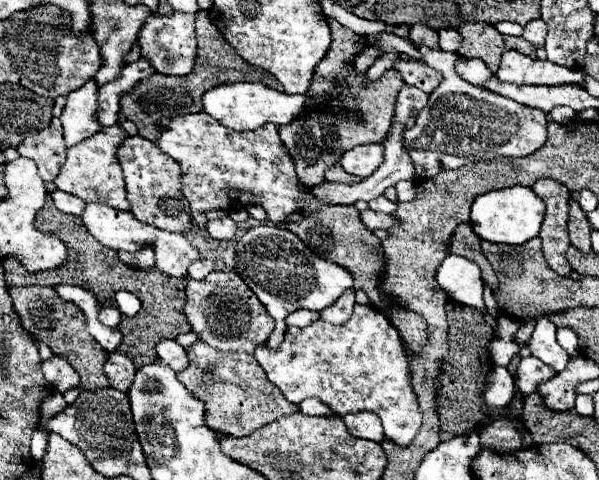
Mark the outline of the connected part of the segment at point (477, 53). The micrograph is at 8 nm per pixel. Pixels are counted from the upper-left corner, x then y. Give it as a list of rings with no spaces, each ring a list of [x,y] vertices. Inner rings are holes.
[[[463,23],[457,31],[463,37],[457,53],[465,59],[481,59],[493,73],[499,69],[501,55],[509,49],[517,49],[529,57],[537,57],[535,47],[529,45],[523,37],[501,35],[489,23]]]

